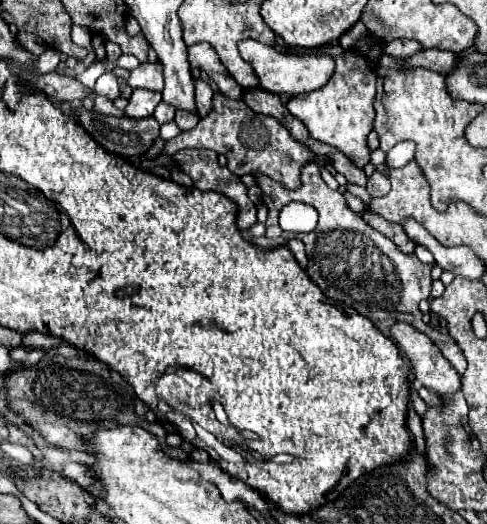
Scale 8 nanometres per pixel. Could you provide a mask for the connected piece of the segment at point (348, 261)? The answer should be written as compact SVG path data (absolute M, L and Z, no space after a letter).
M310 162L302 168L302 188L296 192L286 190L284 186L280 186L278 182L274 182L272 178L260 172L254 172L254 178L262 190L262 202L268 208L268 220L266 220L268 238L284 234L282 228L278 226L278 214L286 204L304 202L318 210L320 220L316 230L304 234L302 240L306 244L306 254L308 254L306 272L322 288L326 296L330 296L332 300L346 302L348 306L356 308L360 314L370 318L372 322L392 318L412 324L442 350L442 354L450 360L450 364L458 370L458 374L464 374L466 356L462 354L460 346L454 344L450 334L438 332L430 324L426 324L424 314L418 308L422 300L430 298L432 264L420 262L414 254L412 256L402 254L390 238L368 226L358 214L354 214L354 210L346 206L344 196L338 190L330 190L326 186L316 162Z

